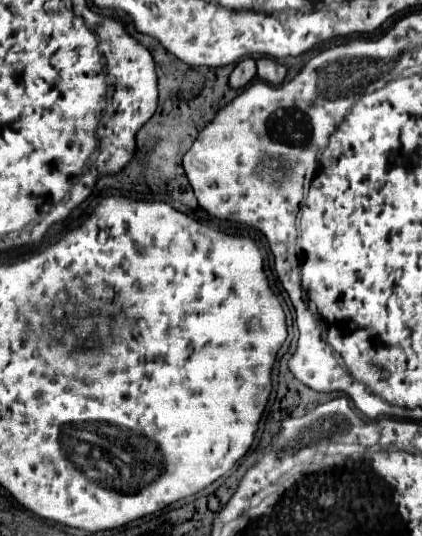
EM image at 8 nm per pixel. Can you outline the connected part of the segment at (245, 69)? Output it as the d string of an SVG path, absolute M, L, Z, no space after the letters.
M246 57L242 59L234 71L230 73L230 87L238 89L238 87L244 87L246 83L250 83L252 79L256 77L256 61L252 57Z

